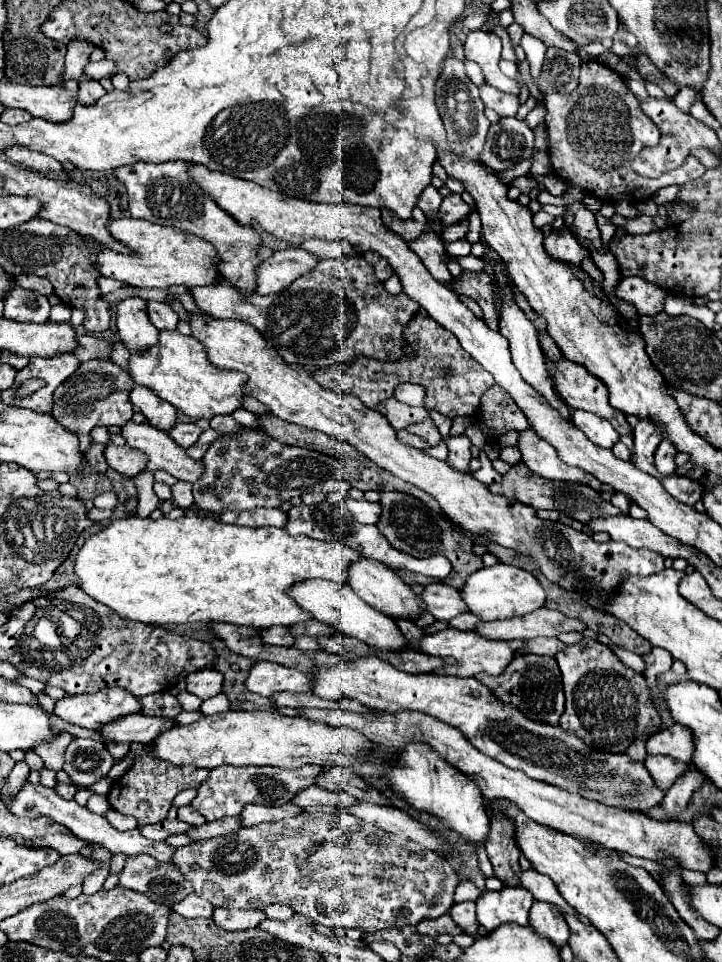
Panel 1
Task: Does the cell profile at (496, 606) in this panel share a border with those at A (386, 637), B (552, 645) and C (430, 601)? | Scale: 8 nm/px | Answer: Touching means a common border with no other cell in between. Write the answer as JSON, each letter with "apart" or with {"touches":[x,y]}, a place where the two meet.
{"A":"apart","B":"apart","C":{"touches":[463,601]}}

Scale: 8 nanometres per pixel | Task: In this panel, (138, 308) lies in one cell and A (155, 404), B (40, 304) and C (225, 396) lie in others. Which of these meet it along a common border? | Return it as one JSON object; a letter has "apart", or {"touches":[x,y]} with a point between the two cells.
{"A":"apart","B":"apart","C":{"touches":[149,345]}}

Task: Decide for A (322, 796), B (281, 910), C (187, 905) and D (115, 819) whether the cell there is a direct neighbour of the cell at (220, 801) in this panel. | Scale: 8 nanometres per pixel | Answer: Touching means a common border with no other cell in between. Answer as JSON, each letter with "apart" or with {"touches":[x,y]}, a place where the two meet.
{"A":{"touches":[299,791]},"B":"apart","C":"apart","D":"apart"}

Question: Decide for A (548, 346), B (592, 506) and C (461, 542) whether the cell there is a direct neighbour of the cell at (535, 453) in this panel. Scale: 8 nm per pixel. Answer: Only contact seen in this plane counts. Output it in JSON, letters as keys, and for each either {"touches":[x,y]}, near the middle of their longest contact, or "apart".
{"A":"apart","B":{"touches":[559,480]},"C":"apart"}

